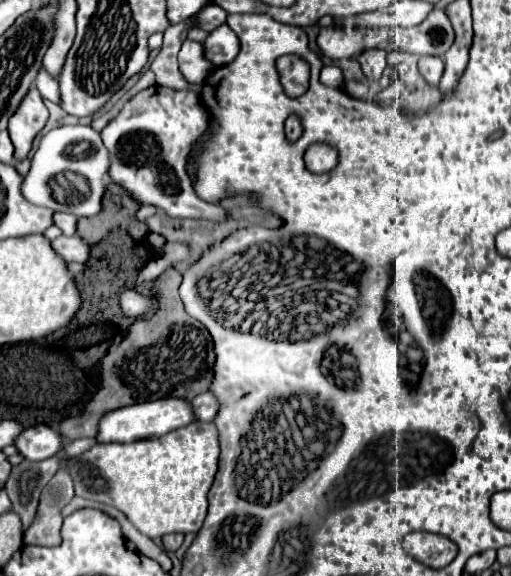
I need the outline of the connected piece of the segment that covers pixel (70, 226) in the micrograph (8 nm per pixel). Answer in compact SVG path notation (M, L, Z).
M56 213L54 215L54 221L62 229L64 235L74 235L76 233L76 221L78 219L72 213Z

